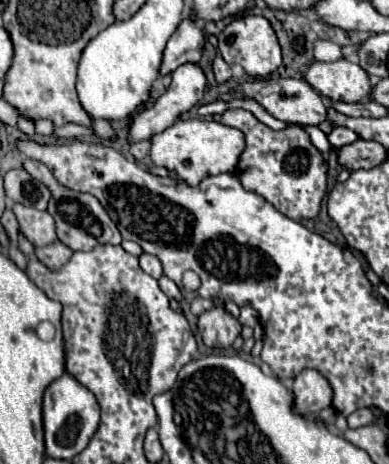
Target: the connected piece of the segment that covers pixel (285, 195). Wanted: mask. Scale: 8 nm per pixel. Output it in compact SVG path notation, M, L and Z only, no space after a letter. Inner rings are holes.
M245 109L225 111L221 115L221 123L239 129L245 135L245 151L239 157L235 173L247 191L261 195L289 219L301 221L315 219L319 215L321 201L327 191L327 165L303 125L289 125L275 131L259 123L259 119Z

